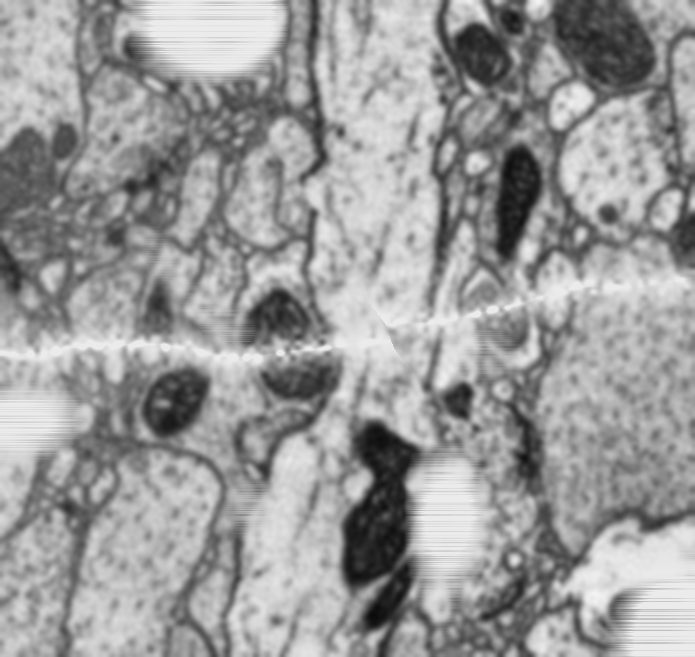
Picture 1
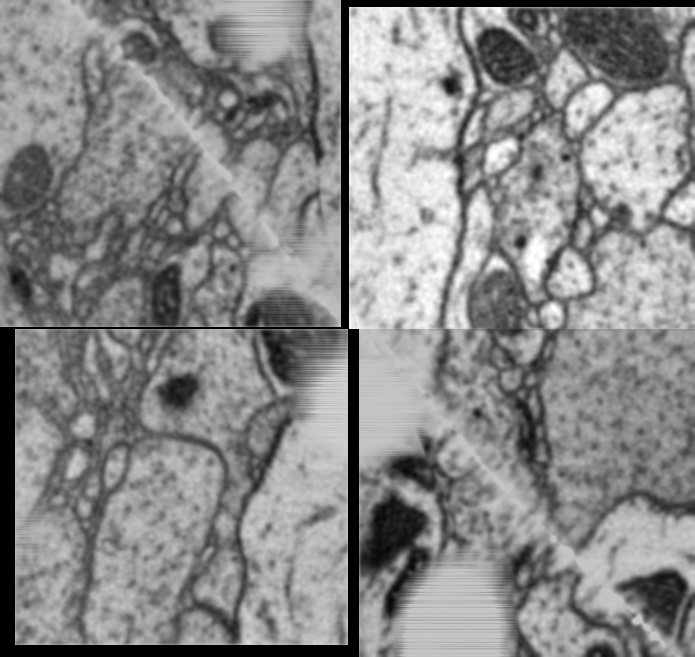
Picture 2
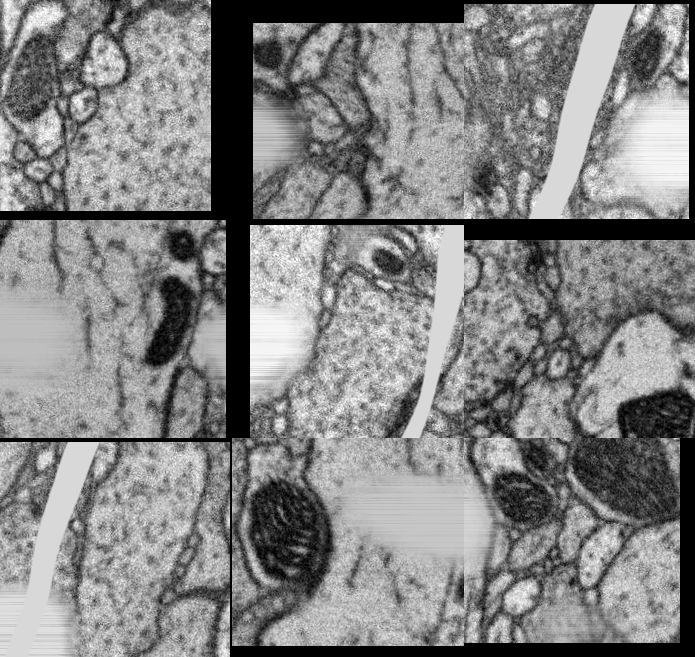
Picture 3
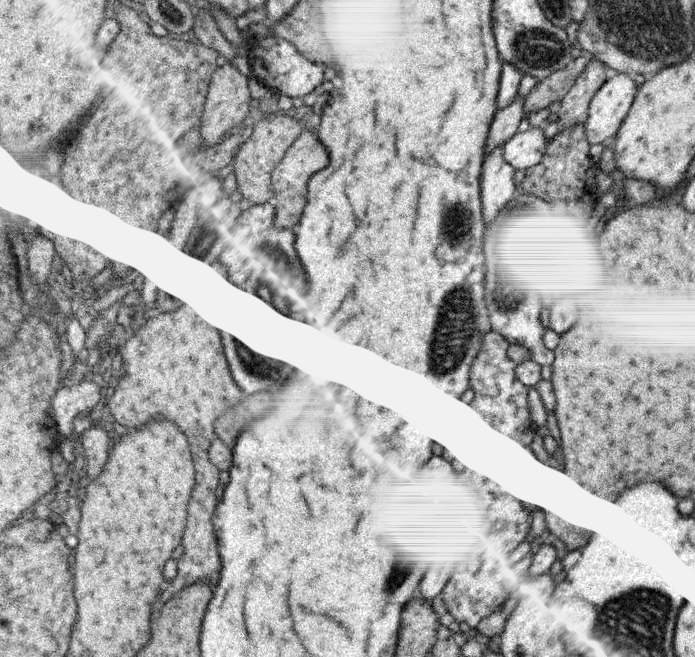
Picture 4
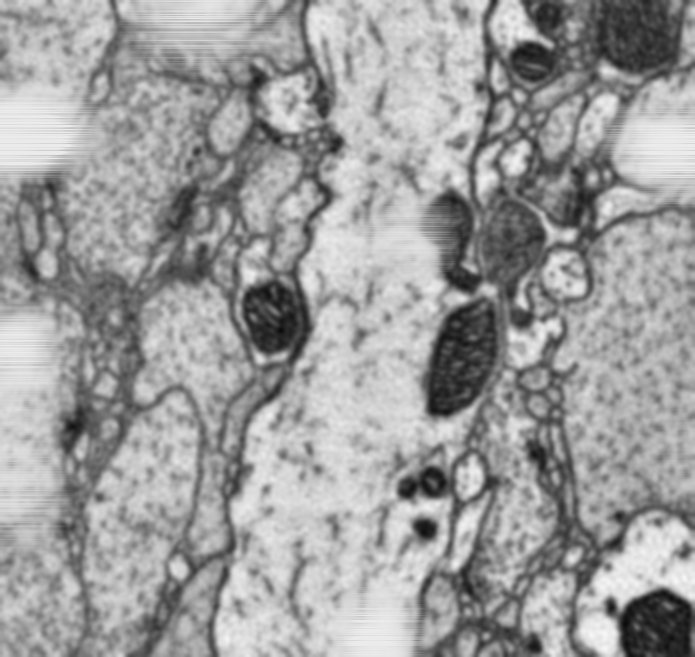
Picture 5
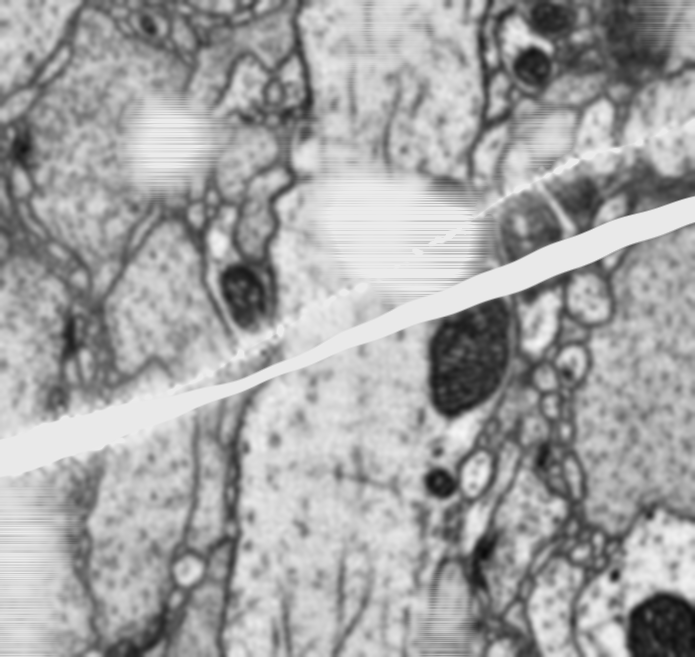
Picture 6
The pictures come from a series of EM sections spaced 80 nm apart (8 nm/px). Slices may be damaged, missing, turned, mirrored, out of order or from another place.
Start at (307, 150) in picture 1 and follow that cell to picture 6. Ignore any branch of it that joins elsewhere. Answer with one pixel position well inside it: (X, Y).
(258, 225)

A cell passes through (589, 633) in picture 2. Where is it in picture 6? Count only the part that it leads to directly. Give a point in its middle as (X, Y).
(551, 605)

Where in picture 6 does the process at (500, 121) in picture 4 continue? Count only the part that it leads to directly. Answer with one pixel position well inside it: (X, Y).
(499, 103)

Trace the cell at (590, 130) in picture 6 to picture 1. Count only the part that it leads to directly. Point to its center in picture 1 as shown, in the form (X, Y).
(572, 102)

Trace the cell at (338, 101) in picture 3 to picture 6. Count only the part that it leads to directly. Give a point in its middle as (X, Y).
(272, 39)

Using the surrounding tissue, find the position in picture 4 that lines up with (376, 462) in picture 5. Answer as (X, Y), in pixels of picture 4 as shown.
(361, 477)

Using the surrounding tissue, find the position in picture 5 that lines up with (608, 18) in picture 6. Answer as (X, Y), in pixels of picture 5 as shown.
(609, 9)

